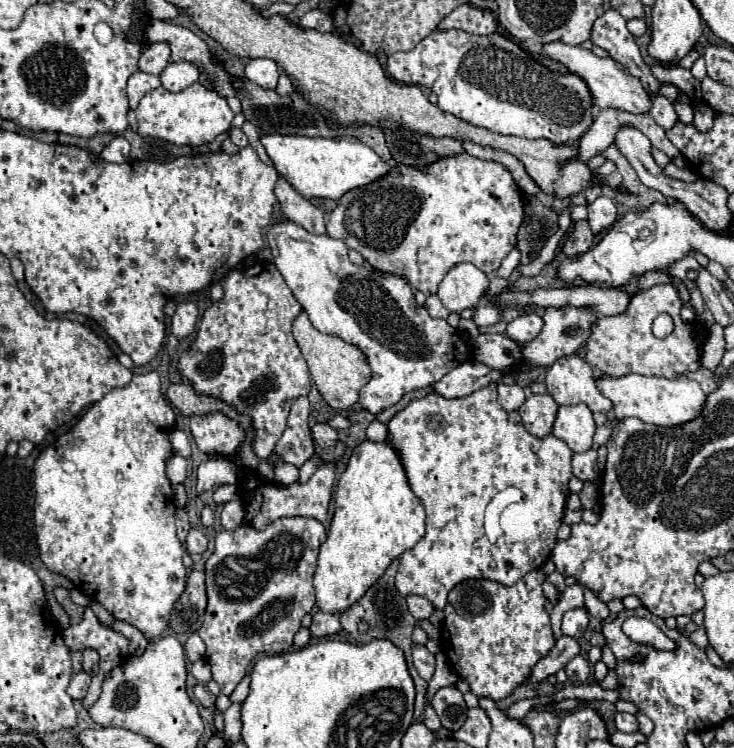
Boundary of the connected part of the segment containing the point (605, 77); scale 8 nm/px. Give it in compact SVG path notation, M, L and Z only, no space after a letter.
M551 42L545 44L541 48L541 54L561 62L571 74L577 74L579 78L583 78L587 82L587 88L591 92L593 104L599 108L617 108L617 110L625 110L631 114L647 114L651 108L651 100L649 94L643 90L639 78L627 74L625 70L617 68L617 62L613 58L599 58L595 56L591 50L585 50L581 46L571 46L571 44L563 44L563 42Z

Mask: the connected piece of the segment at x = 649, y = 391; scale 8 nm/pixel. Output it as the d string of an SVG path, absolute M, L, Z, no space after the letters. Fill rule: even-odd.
M625 374L621 378L603 376L597 380L597 388L603 396L607 396L613 402L611 414L617 420L635 416L647 424L655 424L655 426L663 426L663 428L675 428L679 424L687 424L687 422L695 420L695 416L699 416L705 400L707 400L707 394L703 392L701 384L695 380L689 380L685 376L677 376L673 380L641 376L641 374Z

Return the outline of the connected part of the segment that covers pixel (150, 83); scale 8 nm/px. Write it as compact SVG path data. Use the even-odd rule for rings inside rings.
M135 72L129 82L127 82L127 98L129 98L129 106L135 110L139 100L153 88L161 86L159 76L153 74L145 74L145 72Z

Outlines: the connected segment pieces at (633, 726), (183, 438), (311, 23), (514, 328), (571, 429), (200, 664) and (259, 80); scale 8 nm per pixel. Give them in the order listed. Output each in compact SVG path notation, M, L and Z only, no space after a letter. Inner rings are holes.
M623 712L615 714L615 726L621 732L637 732L637 728L639 728L637 718L633 714L623 714Z
M175 429L170 433L169 441L176 454L183 456L183 458L189 458L191 456L192 440L188 433ZM173 440L177 440L177 442L173 442Z
M309 10L299 22L299 28L303 30L317 30L317 32L333 32L333 20L329 14L321 10Z
M529 312L529 314L523 314L523 316L515 318L513 322L509 322L505 334L511 340L515 340L517 344L527 344L539 336L541 328L543 328L543 318L535 312Z
M585 404L559 406L551 434L561 438L573 452L587 452L595 434L591 410Z
M199 660L193 664L196 679L200 683L207 683L212 679L212 673L209 664L205 660Z
M253 58L245 66L245 76L251 82L255 82L255 84L267 88L267 90L275 90L277 78L279 78L279 70L277 70L277 64L273 60Z

